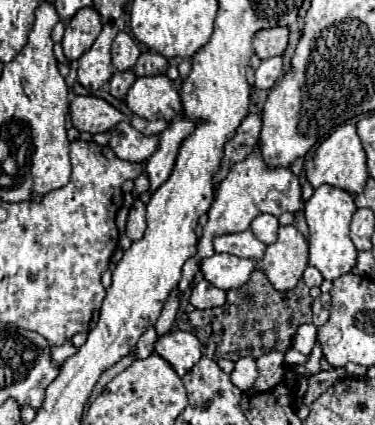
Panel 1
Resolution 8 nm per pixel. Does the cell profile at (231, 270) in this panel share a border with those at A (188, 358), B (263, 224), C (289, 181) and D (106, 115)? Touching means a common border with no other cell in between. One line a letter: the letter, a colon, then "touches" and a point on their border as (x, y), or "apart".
A: apart
B: apart
C: touches (206, 258)
D: apart

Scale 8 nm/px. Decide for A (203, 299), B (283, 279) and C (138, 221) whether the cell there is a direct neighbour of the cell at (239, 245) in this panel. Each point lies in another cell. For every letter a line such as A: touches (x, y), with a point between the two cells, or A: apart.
A: apart
B: touches (264, 253)
C: apart

